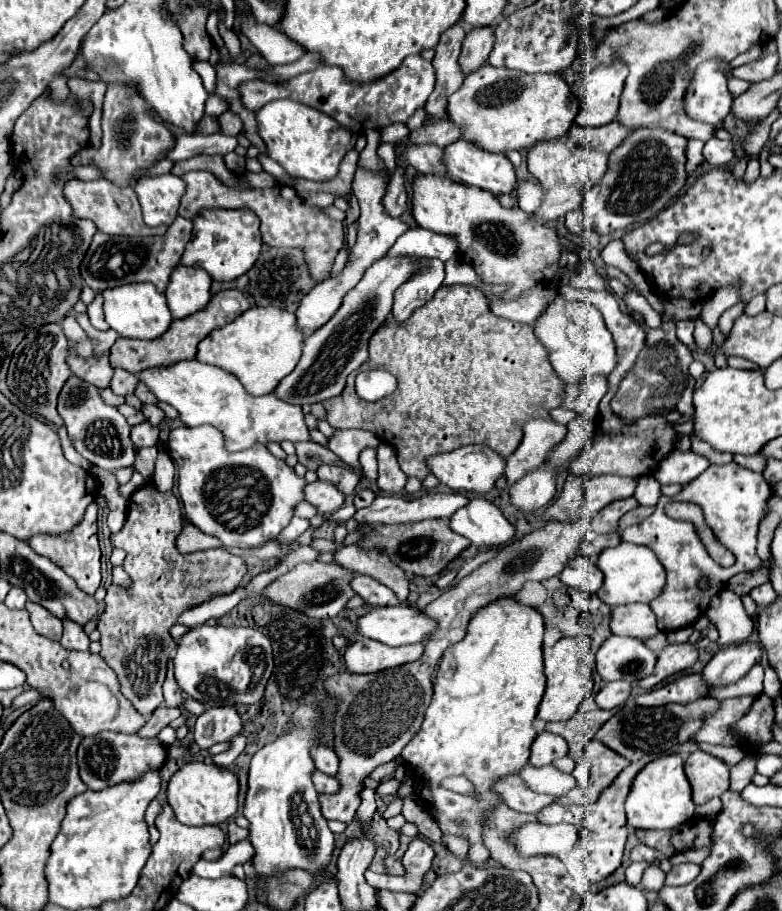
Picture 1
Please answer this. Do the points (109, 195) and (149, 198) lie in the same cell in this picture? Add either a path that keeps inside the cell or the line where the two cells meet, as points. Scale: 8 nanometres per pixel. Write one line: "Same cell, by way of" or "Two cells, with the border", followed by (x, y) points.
Two cells, with the border (133, 187), (133, 189), (136, 191), (143, 212), (143, 219), (145, 220), (145, 223), (151, 227), (158, 227), (164, 224), (169, 225)

